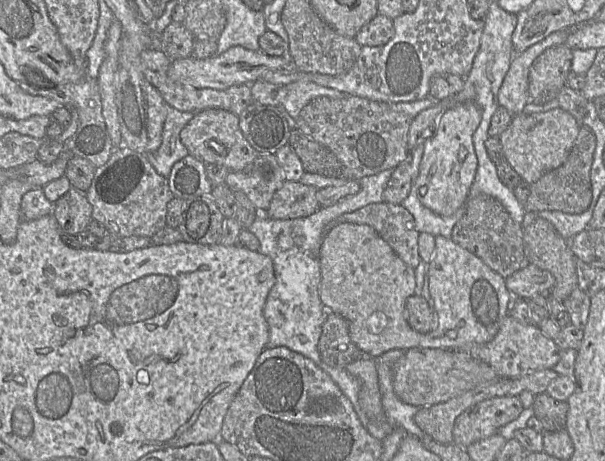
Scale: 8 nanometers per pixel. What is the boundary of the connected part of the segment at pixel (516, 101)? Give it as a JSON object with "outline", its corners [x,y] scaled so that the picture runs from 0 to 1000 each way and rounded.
{"outline":[[[936,61],[914,69],[894,91],[878,100],[863,115],[853,117],[848,124],[843,148],[823,200],[825,230],[836,234],[845,249],[855,249],[864,241],[868,228],[874,223],[873,180],[874,180],[874,156],[879,137],[902,106],[917,98],[934,95],[936,87],[944,74],[942,63],[945,61]]]}

